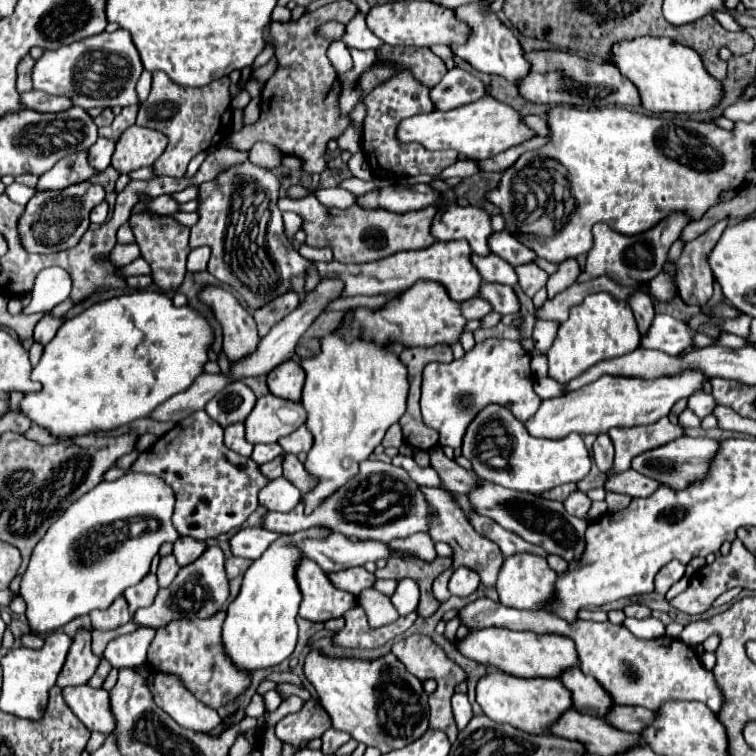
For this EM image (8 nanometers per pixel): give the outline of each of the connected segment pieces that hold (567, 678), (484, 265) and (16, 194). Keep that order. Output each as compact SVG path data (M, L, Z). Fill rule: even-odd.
M571 667L571 669L563 671L563 677L559 677L559 681L571 691L573 709L577 709L579 713L603 717L603 715L607 715L607 711L611 711L613 703L611 703L611 697L607 695L607 691L603 691L603 687L599 687L599 683L595 683L595 679L583 675L583 671L579 671L579 667Z
M493 253L487 255L487 257L473 255L473 263L479 269L479 273L483 275L483 281L487 281L487 283L503 283L503 285L517 285L515 267L511 263L507 263L505 259L497 257Z
M13 181L13 183L7 187L7 195L9 195L11 201L15 201L15 203L19 203L19 205L25 205L25 203L28 203L29 199L35 195L35 189L25 187L25 185Z

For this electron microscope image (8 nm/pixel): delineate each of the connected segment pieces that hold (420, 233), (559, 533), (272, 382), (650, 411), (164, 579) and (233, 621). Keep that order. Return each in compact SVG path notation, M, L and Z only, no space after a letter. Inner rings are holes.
M313 195L295 200L279 198L277 205L282 212L293 210L299 213L305 219L303 229L307 233L307 245L333 249L335 261L339 263L369 263L395 255L399 251L423 249L435 243L431 235L431 221L437 213L435 207L427 207L423 211L409 211L409 213L393 213L381 207L363 209L359 205L353 205L349 209L329 209L323 207Z
M487 481L483 483L483 487L479 487L479 491L471 491L471 499L475 499L475 507L479 507L479 515L485 515L497 521L501 527L517 533L527 543L543 547L549 555L559 555L569 563L581 559L585 549L587 523L583 523L581 519L575 519L573 515L567 515L563 503L547 501L539 495L511 491Z
M293 359L277 365L267 373L267 387L269 387L269 393L273 393L275 397L301 401L303 383L305 383L305 375L297 365L297 361Z
M685 371L675 377L659 377L653 381L603 375L597 381L581 387L579 391L545 399L539 411L531 419L527 419L523 425L533 437L543 437L543 439L563 439L569 433L601 435L601 433L607 433L611 427L649 425L669 415L675 401L689 397L691 391L695 389L701 389L701 383L705 379L707 377L701 371Z
M165 555L161 557L161 563L159 563L159 569L157 569L157 579L159 579L159 587L169 587L173 583L173 579L177 577L179 573L179 565L175 561L173 555Z
M315 527L311 531L299 531L293 535L285 535L275 541L263 557L251 563L243 577L243 585L239 595L227 607L227 619L223 623L223 639L221 649L231 659L231 663L239 671L259 671L269 669L285 661L297 643L297 609L301 603L301 591L295 583L295 567L303 559L299 549L295 547L297 541L303 539L323 539L331 531L323 531Z

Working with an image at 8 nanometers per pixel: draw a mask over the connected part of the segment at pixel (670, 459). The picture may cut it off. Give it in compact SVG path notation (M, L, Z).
M681 437L671 443L665 443L663 447L655 447L643 455L637 455L633 459L633 469L639 471L645 477L651 477L659 481L661 485L671 487L673 491L681 491L693 483L699 483L703 475L709 475L711 459L719 451L719 441L707 439L707 437Z

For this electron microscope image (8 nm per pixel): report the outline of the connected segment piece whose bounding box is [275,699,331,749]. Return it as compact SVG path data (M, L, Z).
M309 699L299 713L283 717L275 727L275 733L283 743L291 743L295 749L305 749L311 739L321 737L329 727L331 721L327 711L315 699Z

